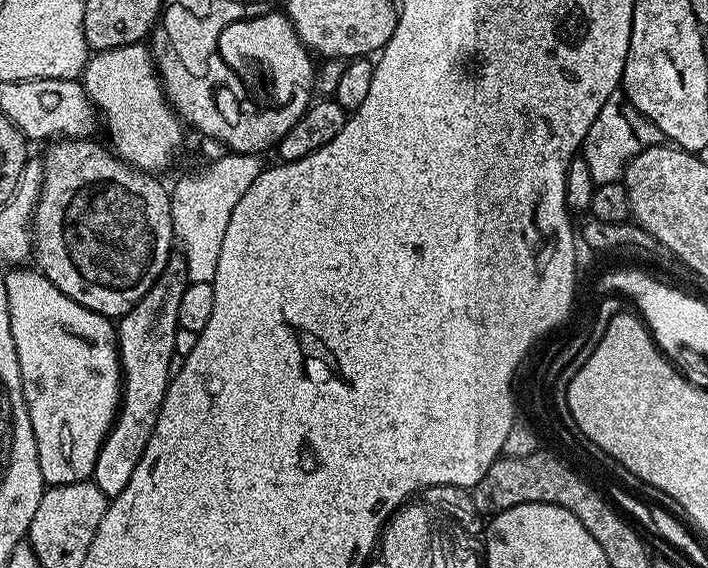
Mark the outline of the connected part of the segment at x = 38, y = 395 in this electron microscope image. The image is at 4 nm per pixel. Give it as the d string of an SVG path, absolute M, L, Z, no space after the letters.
M12 266L7 271L8 273L3 273L2 278L6 282L6 302L10 310L10 334L14 336L18 370L22 380L22 394L26 402L26 410L30 414L30 426L34 430L34 442L38 446L38 466L42 470L42 478L45 485L48 486L82 482L91 477L98 458L98 450L112 429L112 423L116 421L116 414L120 410L122 377L120 374L120 353L116 350L116 330L113 321L107 316L98 314L94 310L66 298L66 294L62 294L62 290L58 290L58 286L54 286L54 282L47 280L35 267Z

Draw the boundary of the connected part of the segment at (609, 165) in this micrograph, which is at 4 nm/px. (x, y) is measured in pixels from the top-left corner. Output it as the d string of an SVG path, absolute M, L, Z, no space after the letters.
M613 98L606 102L606 106L602 106L602 110L598 110L598 118L594 118L594 126L590 126L584 139L582 155L586 166L590 166L592 181L597 185L615 184L639 152L657 147L661 140L660 131L654 122L647 120L633 104Z

